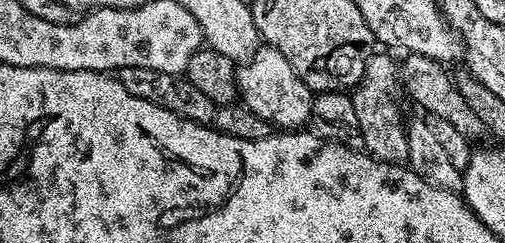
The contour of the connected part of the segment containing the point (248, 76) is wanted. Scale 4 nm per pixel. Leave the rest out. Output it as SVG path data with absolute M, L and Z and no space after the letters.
M268 46L258 47L256 54L237 69L237 91L240 103L277 130L301 130L310 123L314 92L291 70L291 62Z

